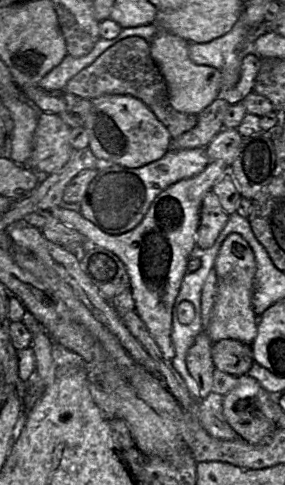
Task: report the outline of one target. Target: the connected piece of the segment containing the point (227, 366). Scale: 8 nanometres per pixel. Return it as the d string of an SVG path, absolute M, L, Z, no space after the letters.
M223 339L214 343L212 358L216 369L237 377L247 375L255 361L252 344L235 339Z

